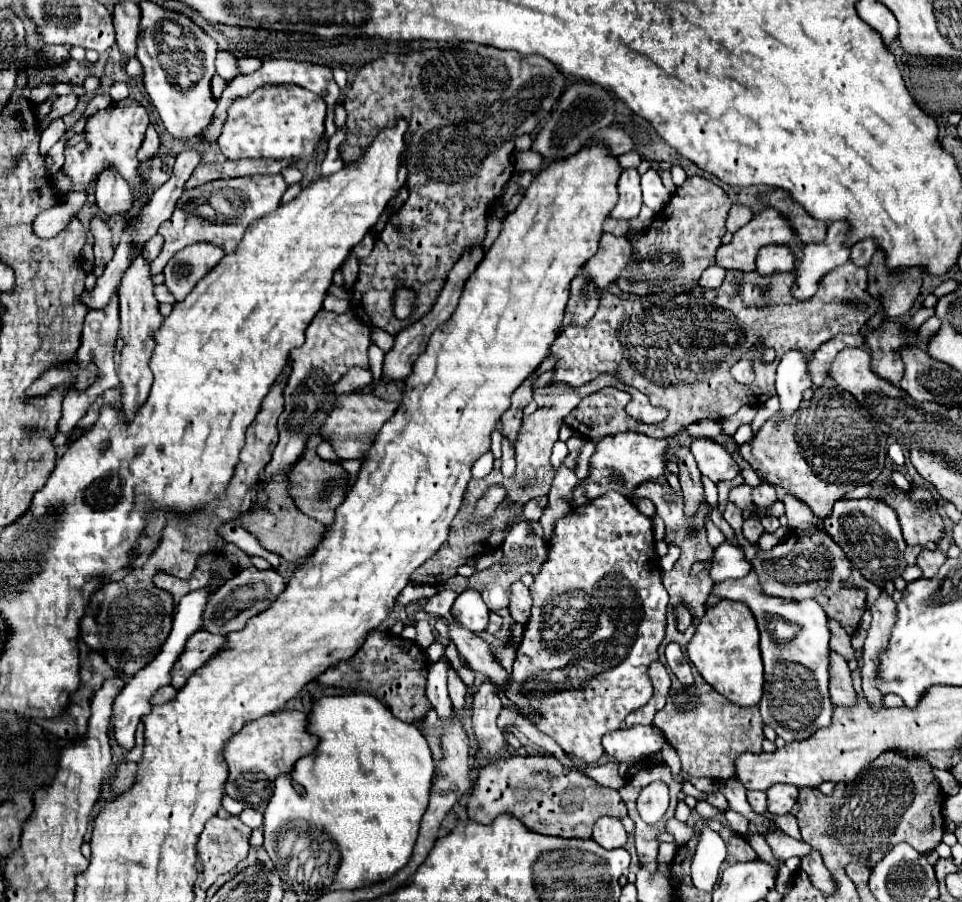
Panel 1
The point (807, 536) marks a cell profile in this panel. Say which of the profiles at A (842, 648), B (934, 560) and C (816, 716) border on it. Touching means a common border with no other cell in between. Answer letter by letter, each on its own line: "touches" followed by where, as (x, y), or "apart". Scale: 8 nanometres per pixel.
A: touches (840, 625)
B: apart
C: touches (791, 598)

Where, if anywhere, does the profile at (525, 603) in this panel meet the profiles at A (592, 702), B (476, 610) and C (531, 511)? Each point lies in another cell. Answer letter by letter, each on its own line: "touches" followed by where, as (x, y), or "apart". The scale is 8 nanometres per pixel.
A: touches (532, 604)
B: apart
C: apart

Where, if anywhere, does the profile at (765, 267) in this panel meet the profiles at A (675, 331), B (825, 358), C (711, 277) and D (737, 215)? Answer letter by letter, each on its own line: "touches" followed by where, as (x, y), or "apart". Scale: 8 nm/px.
A: touches (779, 273)
B: apart
C: apart
D: apart

